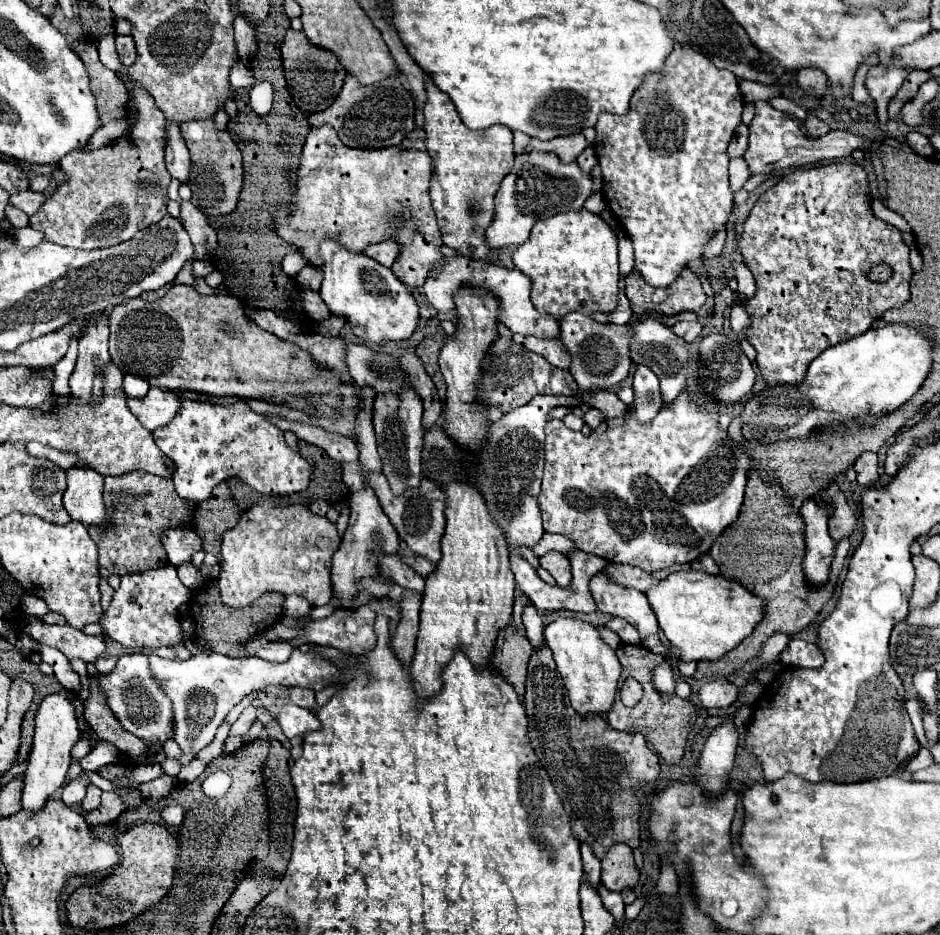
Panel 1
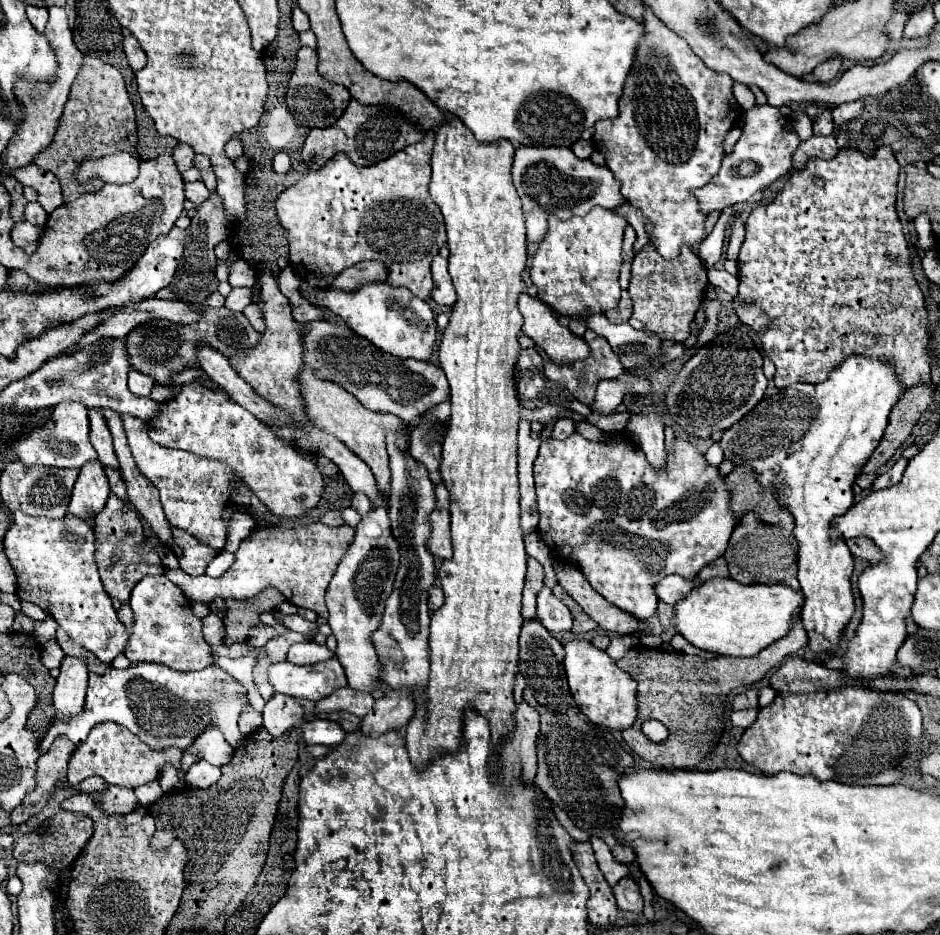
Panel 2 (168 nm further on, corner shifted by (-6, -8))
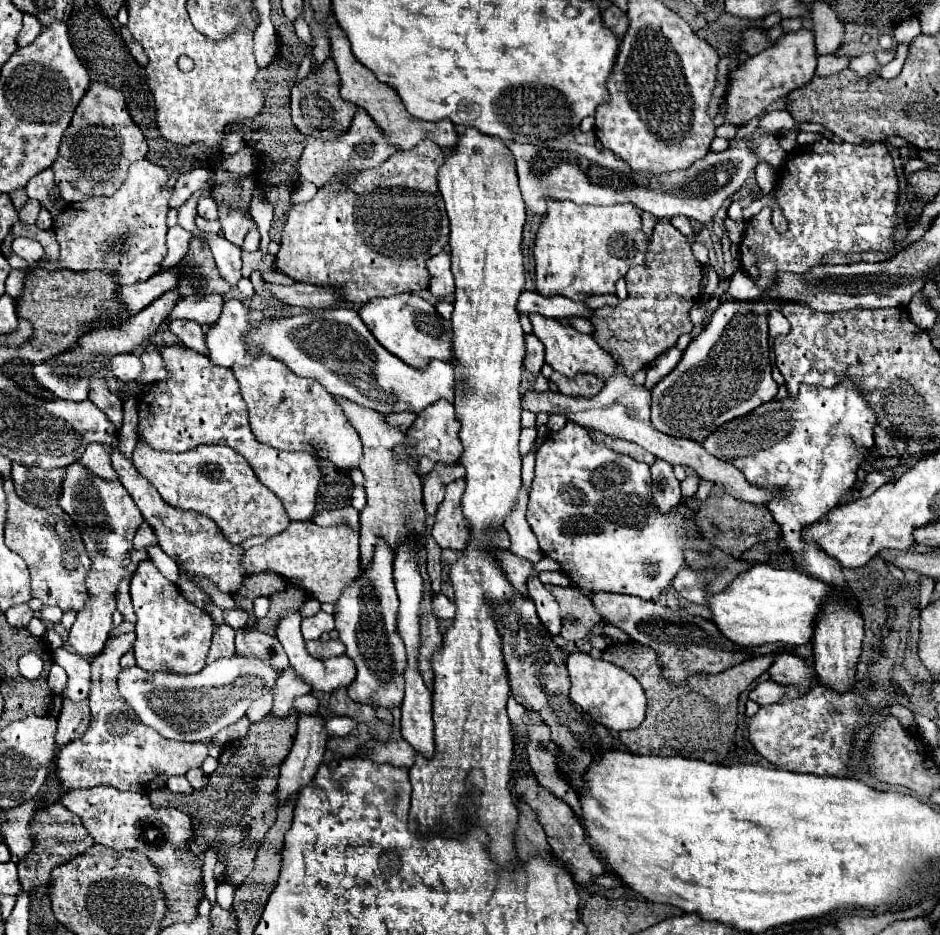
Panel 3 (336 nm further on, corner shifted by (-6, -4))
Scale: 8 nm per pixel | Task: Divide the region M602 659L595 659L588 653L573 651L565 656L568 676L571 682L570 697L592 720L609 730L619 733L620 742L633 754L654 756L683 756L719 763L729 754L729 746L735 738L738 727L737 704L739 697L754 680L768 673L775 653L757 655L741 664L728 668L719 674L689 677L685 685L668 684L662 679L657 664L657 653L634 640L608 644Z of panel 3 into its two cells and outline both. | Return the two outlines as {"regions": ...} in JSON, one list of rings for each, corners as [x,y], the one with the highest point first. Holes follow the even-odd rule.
{"regions":[[[[634,640],[616,644],[608,644],[603,651],[602,660],[615,664],[619,668],[629,672],[641,684],[646,697],[646,716],[638,728],[619,733],[620,742],[633,754],[654,755],[654,756],[683,756],[704,760],[707,763],[719,763],[725,760],[729,754],[729,746],[735,738],[735,730],[738,727],[737,704],[739,697],[754,680],[768,673],[775,653],[757,655],[747,659],[741,664],[728,668],[719,674],[696,675],[689,677],[685,685],[668,684],[662,679],[661,668],[657,664],[657,653],[651,648],[638,644]]],[[[579,651],[567,653],[565,661],[571,682],[570,697],[592,720],[617,733],[633,730],[643,723],[647,700],[641,684],[629,672]]]]}

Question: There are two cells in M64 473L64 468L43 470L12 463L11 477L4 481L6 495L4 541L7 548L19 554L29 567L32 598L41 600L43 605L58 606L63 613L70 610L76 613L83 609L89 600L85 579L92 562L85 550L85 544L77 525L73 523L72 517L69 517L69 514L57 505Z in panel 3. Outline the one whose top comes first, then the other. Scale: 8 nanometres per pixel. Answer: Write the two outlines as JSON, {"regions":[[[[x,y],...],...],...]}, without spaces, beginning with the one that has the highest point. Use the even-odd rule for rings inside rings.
{"regions":[[[[12,463],[11,477],[18,496],[33,506],[56,506],[62,486],[64,468],[43,470]]],[[[10,478],[4,481],[4,491],[4,541],[7,548],[19,554],[29,567],[32,598],[41,600],[43,605],[58,606],[63,613],[70,610],[79,612],[89,600],[85,579],[92,562],[77,525],[58,505],[40,508],[24,502],[17,495]]]]}

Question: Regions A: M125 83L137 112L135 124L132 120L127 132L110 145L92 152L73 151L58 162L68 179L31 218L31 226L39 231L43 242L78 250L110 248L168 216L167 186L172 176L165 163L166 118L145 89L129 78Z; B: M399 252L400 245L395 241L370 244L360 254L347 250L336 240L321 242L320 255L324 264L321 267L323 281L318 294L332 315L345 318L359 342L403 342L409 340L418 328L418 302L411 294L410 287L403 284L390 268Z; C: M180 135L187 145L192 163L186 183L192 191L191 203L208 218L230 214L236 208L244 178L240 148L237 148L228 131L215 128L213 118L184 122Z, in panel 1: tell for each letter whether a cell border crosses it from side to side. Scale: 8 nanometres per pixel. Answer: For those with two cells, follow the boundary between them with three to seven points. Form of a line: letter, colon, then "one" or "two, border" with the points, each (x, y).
A: one
B: two, border (361, 253), (375, 260), (389, 267)
C: one

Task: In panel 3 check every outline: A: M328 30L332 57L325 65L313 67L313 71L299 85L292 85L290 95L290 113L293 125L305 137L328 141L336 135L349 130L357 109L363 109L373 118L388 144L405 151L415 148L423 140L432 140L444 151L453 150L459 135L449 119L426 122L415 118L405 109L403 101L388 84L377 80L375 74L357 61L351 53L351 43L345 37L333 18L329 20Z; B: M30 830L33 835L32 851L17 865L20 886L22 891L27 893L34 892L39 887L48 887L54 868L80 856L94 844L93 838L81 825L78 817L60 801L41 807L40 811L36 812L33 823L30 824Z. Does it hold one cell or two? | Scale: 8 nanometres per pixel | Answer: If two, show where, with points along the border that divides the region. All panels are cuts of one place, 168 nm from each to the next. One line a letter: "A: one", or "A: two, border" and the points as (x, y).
A: two, border (331, 57), (339, 76), (340, 95), (357, 108)
B: one

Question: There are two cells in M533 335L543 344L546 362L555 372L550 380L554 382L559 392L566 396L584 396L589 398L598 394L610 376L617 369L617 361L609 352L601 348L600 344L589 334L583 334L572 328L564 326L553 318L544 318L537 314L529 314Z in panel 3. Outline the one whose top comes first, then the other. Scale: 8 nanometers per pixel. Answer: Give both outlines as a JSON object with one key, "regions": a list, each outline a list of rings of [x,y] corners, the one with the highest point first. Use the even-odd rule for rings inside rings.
{"regions":[[[[529,314],[529,318],[533,326],[532,333],[543,344],[546,362],[553,370],[569,378],[578,374],[592,374],[604,381],[616,372],[618,363],[615,358],[601,348],[591,335],[578,332],[570,325],[564,326],[553,318],[544,318],[537,314]]],[[[555,371],[551,374],[550,380],[556,384],[558,391],[566,396],[589,398],[598,394],[604,386],[604,380],[592,374],[578,374],[574,378],[569,378]]]]}

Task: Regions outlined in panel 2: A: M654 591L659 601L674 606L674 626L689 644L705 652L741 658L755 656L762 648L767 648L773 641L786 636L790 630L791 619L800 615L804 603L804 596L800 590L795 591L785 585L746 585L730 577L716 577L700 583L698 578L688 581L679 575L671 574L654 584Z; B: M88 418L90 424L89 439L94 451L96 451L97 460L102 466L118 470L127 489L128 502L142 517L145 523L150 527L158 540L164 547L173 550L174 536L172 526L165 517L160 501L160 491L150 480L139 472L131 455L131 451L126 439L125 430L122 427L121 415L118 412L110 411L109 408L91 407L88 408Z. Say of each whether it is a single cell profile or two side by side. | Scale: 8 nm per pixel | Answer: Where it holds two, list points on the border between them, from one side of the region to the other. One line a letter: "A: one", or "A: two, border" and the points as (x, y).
A: two, border (700, 584), (693, 587), (674, 605)
B: two, border (102, 409), (111, 434), (118, 469)

